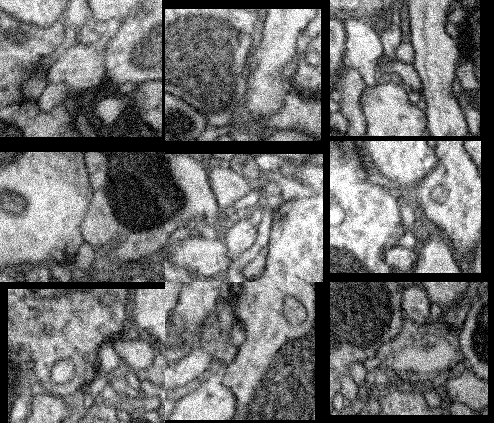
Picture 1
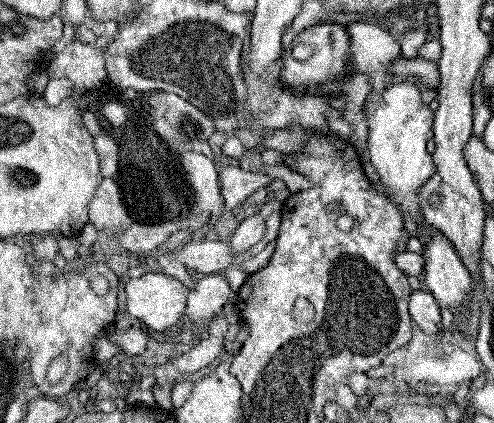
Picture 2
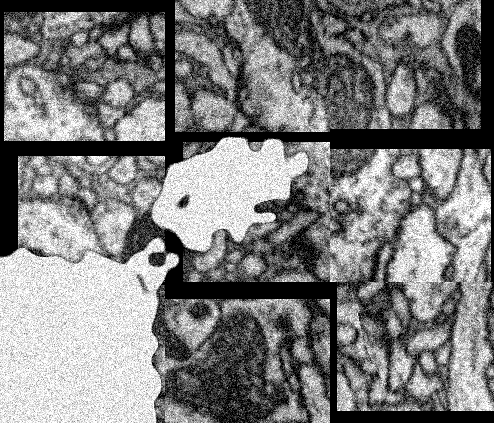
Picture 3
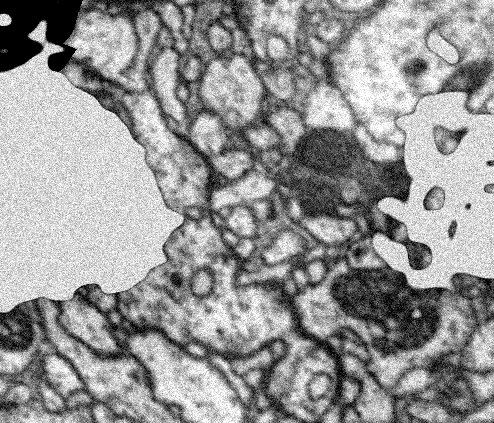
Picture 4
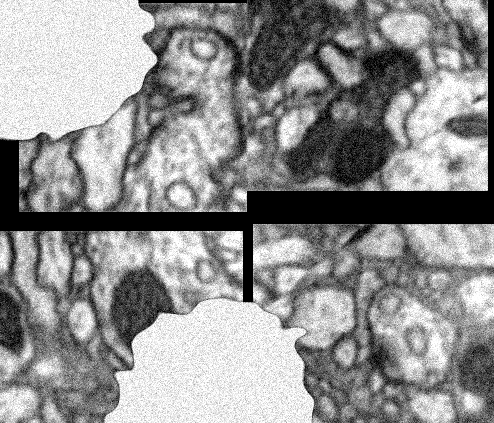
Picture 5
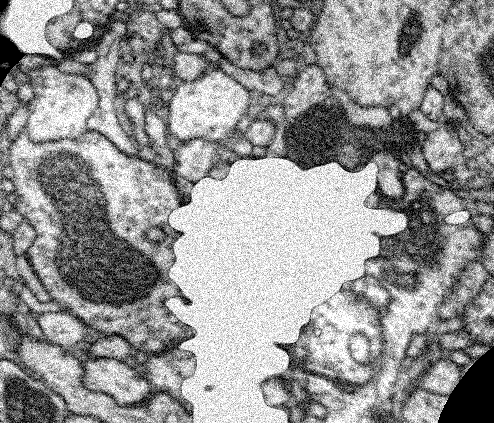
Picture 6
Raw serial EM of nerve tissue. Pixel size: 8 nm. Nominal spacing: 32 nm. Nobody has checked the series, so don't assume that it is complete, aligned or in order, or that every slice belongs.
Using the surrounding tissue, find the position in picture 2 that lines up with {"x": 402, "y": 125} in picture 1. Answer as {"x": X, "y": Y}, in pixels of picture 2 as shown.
{"x": 406, "y": 128}

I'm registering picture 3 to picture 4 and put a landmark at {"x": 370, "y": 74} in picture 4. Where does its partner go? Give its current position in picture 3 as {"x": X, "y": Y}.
{"x": 62, "y": 233}

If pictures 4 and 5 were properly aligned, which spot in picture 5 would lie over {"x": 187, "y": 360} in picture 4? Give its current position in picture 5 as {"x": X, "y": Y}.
{"x": 121, "y": 157}

